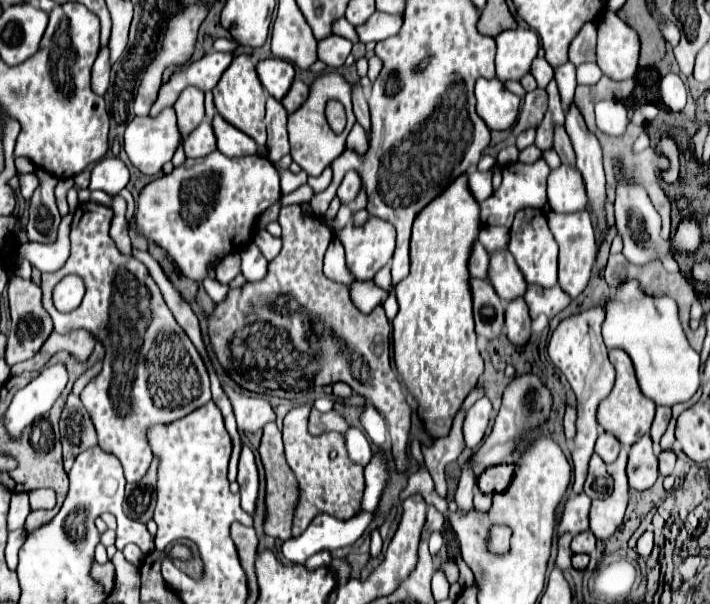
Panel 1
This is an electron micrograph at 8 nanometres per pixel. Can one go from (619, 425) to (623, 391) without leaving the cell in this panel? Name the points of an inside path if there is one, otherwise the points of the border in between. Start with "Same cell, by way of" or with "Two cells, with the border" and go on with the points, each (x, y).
Same cell, by way of (620, 408)

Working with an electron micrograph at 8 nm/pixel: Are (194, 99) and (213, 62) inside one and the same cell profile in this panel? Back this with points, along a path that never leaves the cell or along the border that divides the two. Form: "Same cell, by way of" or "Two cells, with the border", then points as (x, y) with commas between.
Two cells, with the border (173, 107), (180, 93), (188, 87), (194, 86), (204, 92)

